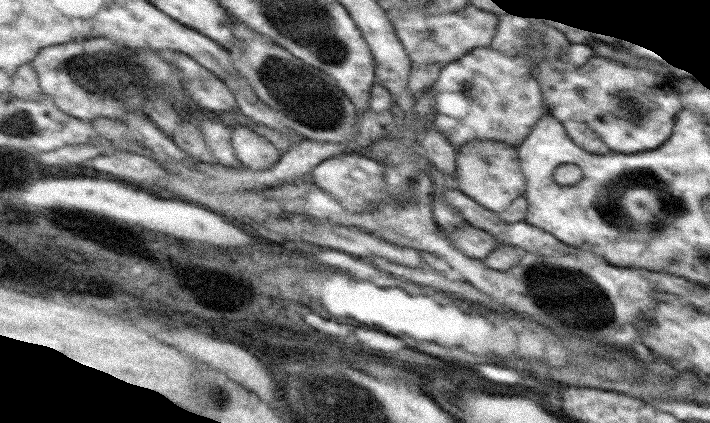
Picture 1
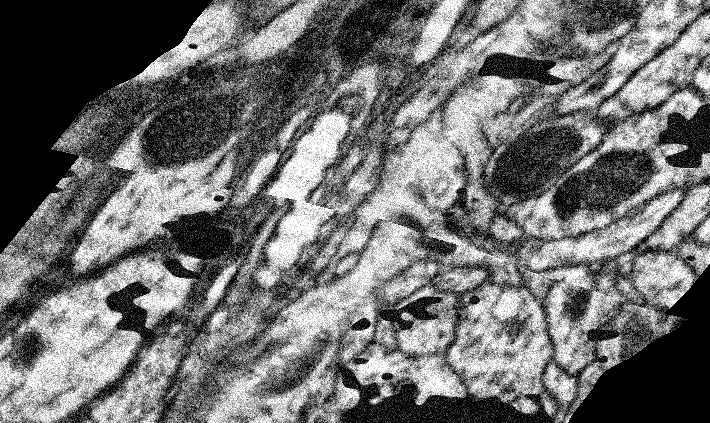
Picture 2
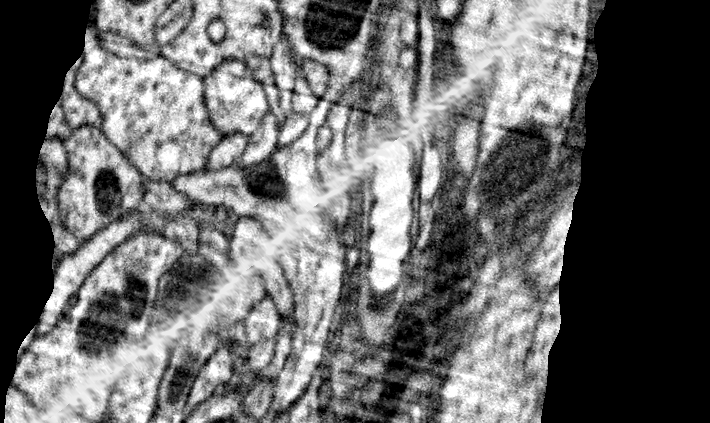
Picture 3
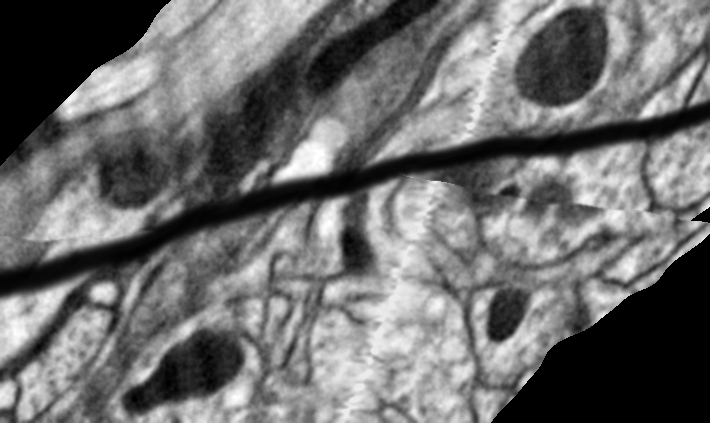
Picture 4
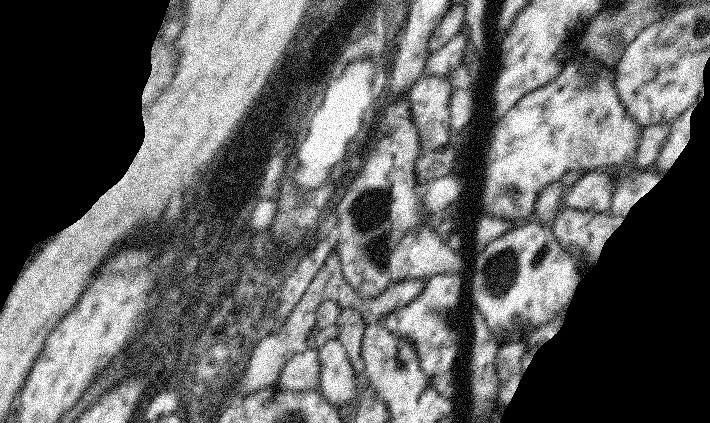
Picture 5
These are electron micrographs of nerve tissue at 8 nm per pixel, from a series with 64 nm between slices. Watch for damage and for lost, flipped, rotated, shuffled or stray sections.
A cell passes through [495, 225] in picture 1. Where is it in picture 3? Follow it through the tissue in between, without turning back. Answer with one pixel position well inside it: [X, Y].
[262, 144]

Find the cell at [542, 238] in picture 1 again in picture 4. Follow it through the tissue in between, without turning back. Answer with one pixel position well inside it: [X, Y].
[275, 356]

